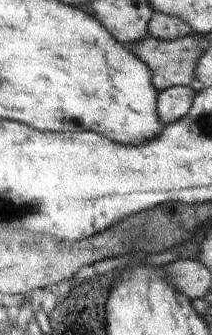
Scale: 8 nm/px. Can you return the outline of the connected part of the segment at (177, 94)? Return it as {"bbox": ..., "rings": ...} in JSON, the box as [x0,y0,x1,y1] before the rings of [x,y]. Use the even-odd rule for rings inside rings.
{"bbox":[156,86,196,124],"rings":[[[173,86],[160,91],[156,99],[156,106],[161,121],[164,124],[170,124],[186,116],[196,93],[190,86]]]}

